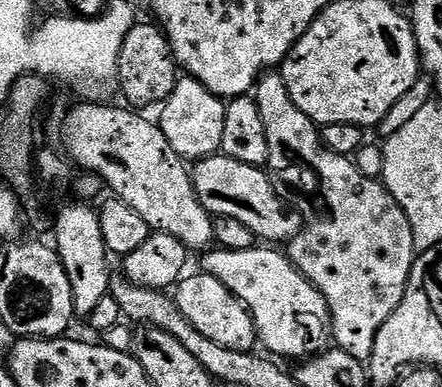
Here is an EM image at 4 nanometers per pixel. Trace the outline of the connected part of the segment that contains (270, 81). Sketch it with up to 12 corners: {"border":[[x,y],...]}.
{"border":[[281,74],[255,98],[289,259],[368,361],[415,258],[384,182],[325,147]]}

